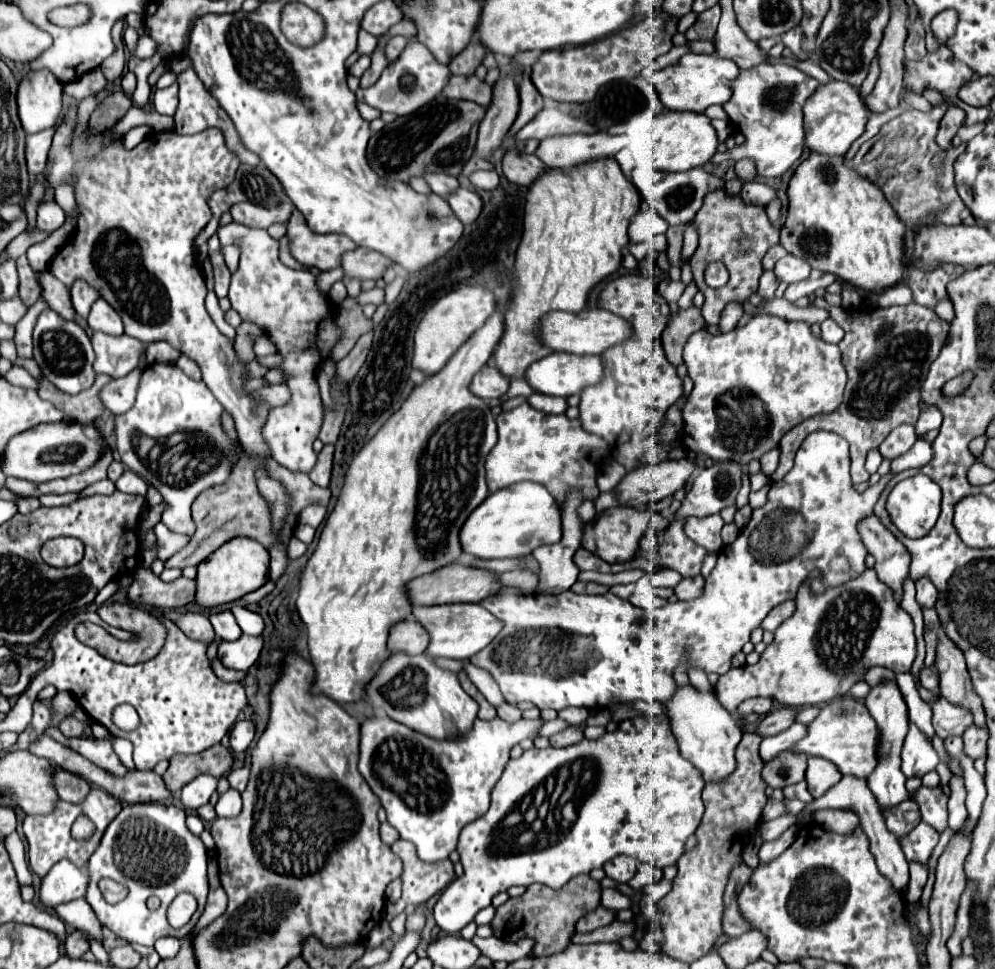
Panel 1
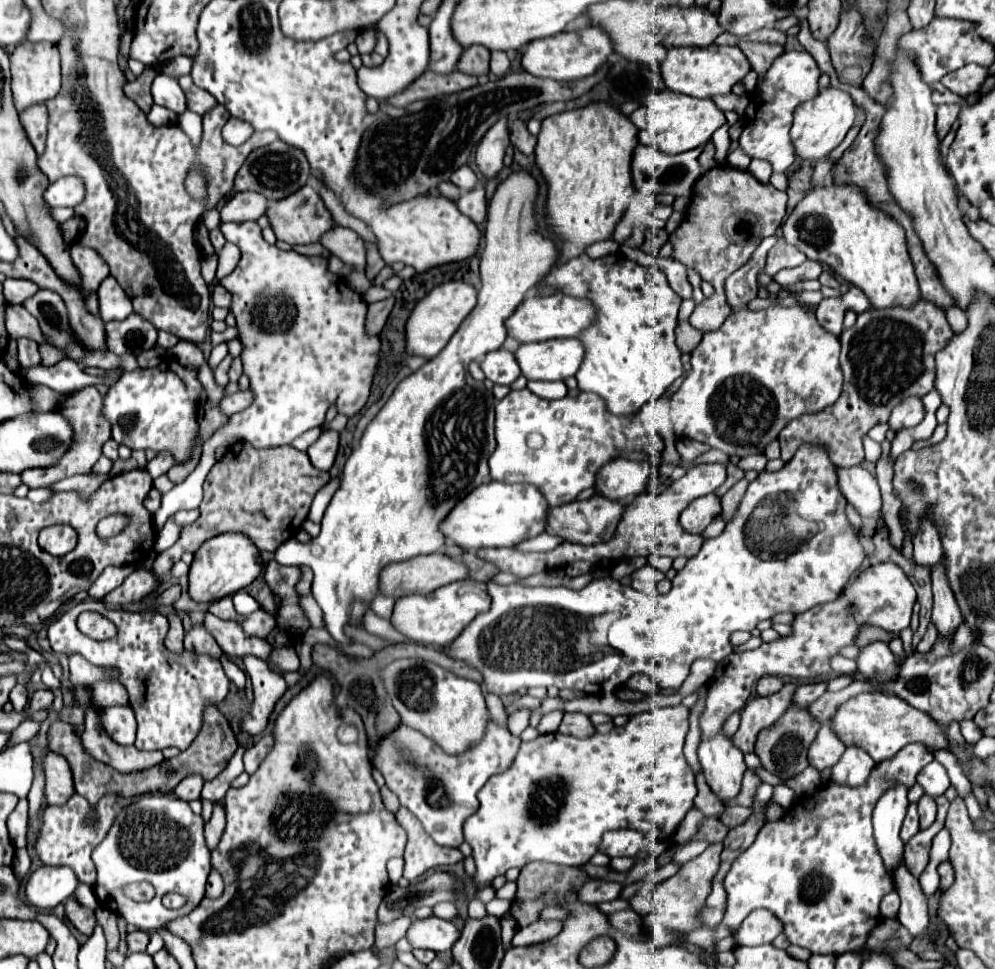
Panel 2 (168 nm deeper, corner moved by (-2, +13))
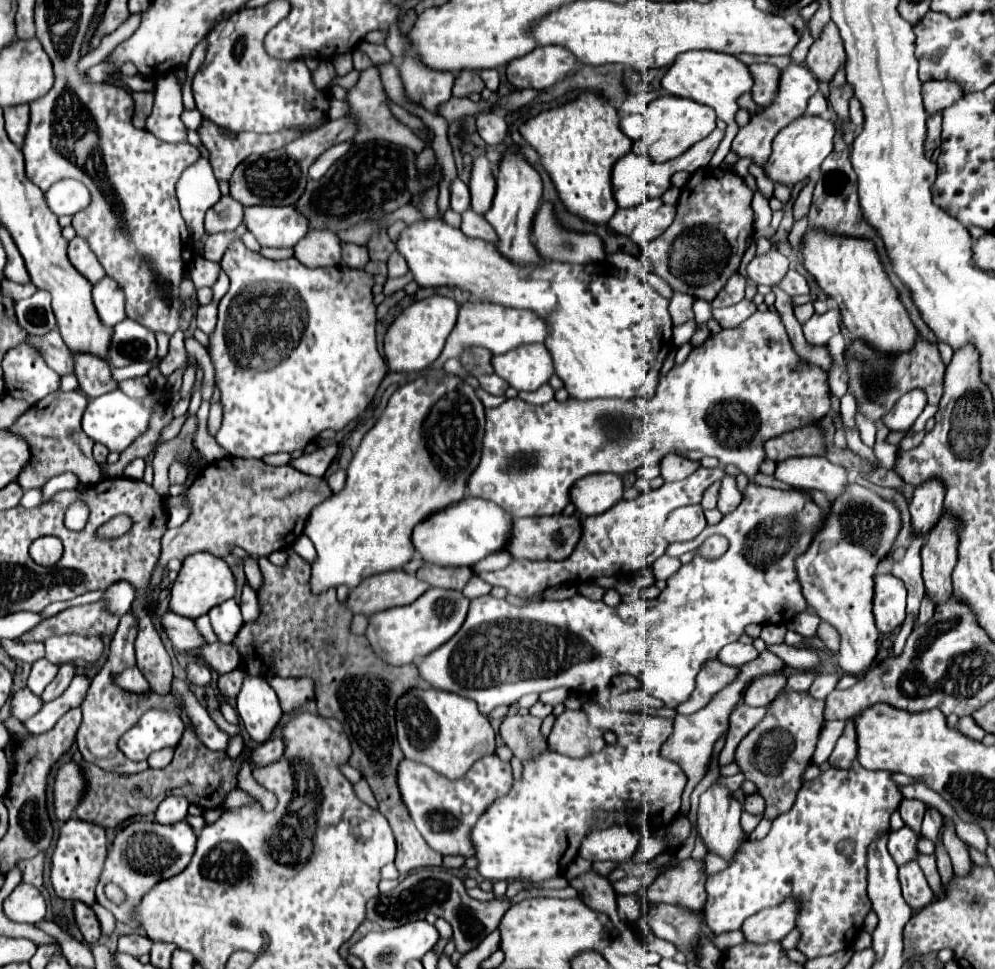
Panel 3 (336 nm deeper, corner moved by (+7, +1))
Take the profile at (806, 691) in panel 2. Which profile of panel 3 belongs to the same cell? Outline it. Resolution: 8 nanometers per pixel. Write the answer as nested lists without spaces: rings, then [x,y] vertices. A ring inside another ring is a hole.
[[[831,672],[831,674],[819,674],[819,678],[813,682],[813,686],[809,688],[813,698],[827,698],[827,694],[831,690],[835,690],[837,682],[839,682],[841,674],[839,672]]]

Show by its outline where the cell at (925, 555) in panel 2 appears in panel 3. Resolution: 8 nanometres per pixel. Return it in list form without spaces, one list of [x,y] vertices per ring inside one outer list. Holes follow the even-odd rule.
[[[929,478],[915,488],[909,510],[911,510],[913,530],[917,530],[917,534],[927,534],[931,526],[939,520],[943,512],[943,496],[945,496],[945,486],[939,478]]]

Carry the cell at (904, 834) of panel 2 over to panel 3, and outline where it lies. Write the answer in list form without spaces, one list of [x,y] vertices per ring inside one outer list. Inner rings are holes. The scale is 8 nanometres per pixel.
[[[907,826],[891,832],[889,840],[887,840],[887,850],[889,850],[889,854],[897,866],[903,866],[903,864],[915,860],[915,856],[917,856],[917,834]]]

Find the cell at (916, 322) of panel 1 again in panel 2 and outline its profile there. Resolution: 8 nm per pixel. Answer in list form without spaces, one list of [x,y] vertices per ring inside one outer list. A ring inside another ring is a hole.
[[[924,298],[910,308],[872,308],[858,314],[856,324],[840,334],[844,390],[838,402],[822,412],[804,414],[802,418],[792,420],[778,436],[782,446],[780,458],[788,462],[800,444],[820,442],[828,448],[830,460],[836,466],[852,468],[862,464],[862,438],[866,432],[878,422],[888,422],[892,408],[904,398],[922,398],[932,390],[932,360],[950,334],[952,328],[946,320],[946,312],[938,310],[934,302],[926,302]]]

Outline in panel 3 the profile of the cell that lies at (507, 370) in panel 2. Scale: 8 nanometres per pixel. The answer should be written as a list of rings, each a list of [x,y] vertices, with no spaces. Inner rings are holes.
[[[497,374],[479,376],[479,384],[481,384],[481,388],[483,388],[485,392],[489,392],[489,394],[493,394],[493,396],[503,396],[505,390],[509,388],[509,384],[507,384],[503,378],[499,378]]]

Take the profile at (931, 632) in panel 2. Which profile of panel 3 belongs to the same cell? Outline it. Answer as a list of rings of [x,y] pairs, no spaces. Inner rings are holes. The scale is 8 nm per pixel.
[[[925,596],[919,609],[917,624],[925,624],[925,622],[928,622],[932,618],[934,610],[934,604],[927,596]]]

